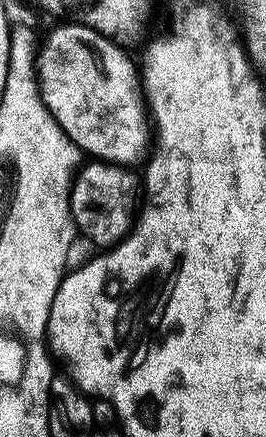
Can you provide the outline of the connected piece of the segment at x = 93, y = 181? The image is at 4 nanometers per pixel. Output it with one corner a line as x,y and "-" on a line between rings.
91,160
88,163
88,166
80,165
71,184
71,219
82,237
84,234
93,245
99,246
95,248
110,248
131,232
137,217
139,178
134,169
113,162

